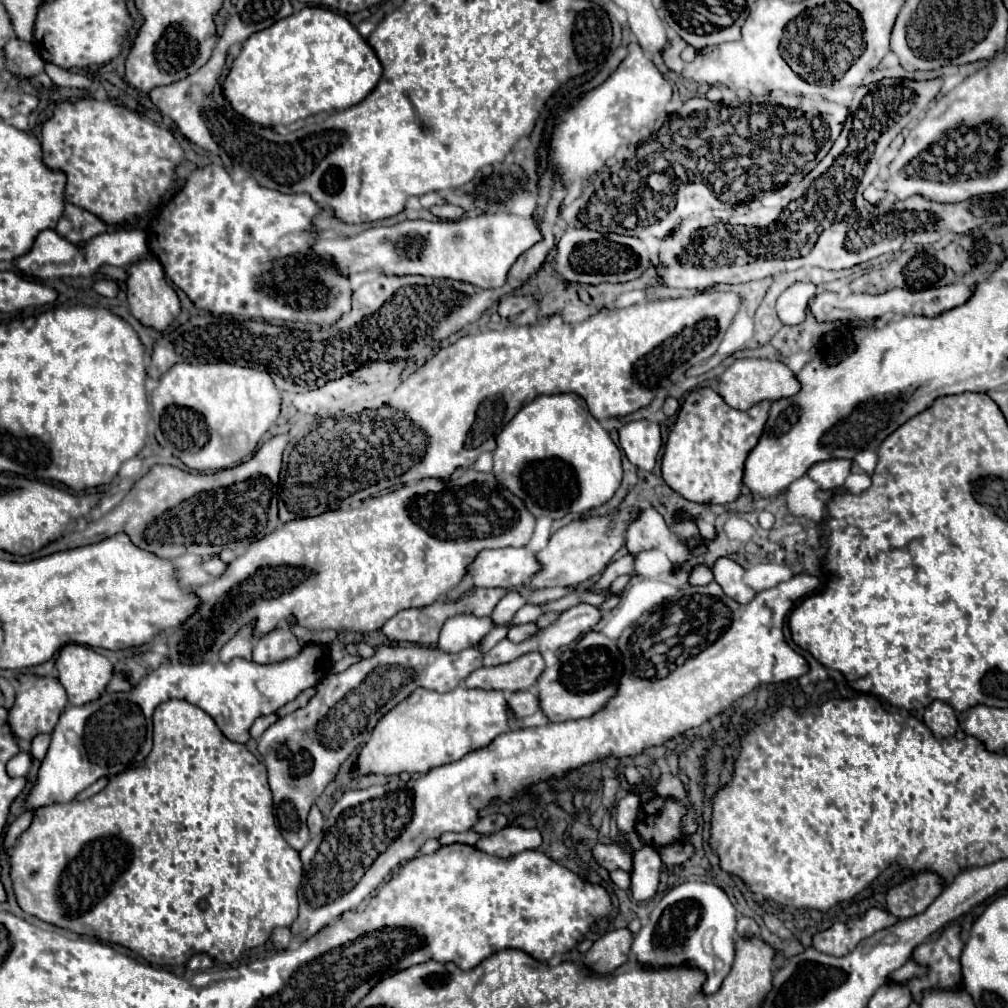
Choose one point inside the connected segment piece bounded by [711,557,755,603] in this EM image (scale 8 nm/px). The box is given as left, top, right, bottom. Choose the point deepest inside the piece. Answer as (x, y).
(727, 573)

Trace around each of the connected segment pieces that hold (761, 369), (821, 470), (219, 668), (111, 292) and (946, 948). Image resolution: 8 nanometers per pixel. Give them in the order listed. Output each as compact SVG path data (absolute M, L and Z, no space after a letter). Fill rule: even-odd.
M737 359L719 377L717 393L733 409L749 409L755 403L765 401L765 399L767 401L775 401L775 399L781 399L781 397L791 397L799 389L801 389L801 385L795 379L793 371L785 363L781 363L781 361L769 361L769 359Z
M827 459L827 461L819 461L815 463L807 475L817 481L821 485L821 489L825 491L831 491L835 487L841 487L845 477L849 475L851 471L851 465L853 461L851 459Z
M305 645L297 657L273 665L257 665L239 657L231 659L229 663L163 663L133 691L103 693L99 699L87 705L71 705L59 717L59 723L53 729L49 751L37 773L37 785L29 791L27 807L35 809L51 803L71 801L79 791L87 789L97 779L143 765L145 757L149 755L151 715L157 705L169 699L183 699L201 707L215 719L225 737L235 743L247 743L251 739L249 729L257 717L275 713L305 689L317 685L325 675L327 661L323 645ZM139 713L145 717L143 735L139 735Z
M99 279L99 281L95 281L93 289L95 289L99 295L103 295L103 297L115 297L119 287L117 287L117 283L111 281L111 279Z
M947 927L937 941L921 943L913 951L913 959L925 967L929 973L923 979L911 979L907 987L911 989L915 1001L921 999L921 991L927 987L959 989L961 987L961 955L963 943L959 939L959 927Z

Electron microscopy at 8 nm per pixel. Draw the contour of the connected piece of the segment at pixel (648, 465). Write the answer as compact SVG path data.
M647 419L631 421L619 429L621 447L627 459L643 471L651 471L657 463L657 453L661 449L659 425Z

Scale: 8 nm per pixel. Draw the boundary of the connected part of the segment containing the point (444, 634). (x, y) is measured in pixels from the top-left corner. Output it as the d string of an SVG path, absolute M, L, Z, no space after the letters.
M457 615L445 621L439 635L439 649L445 653L459 653L469 647L477 647L479 641L491 631L493 621L489 617Z

